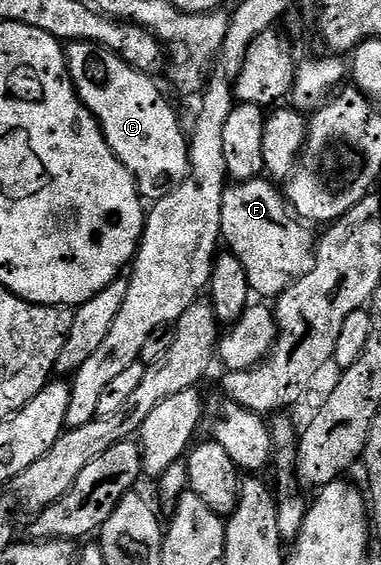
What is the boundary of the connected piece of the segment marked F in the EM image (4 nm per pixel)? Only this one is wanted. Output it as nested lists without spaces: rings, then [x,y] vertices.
[[[268,178],[242,180],[225,187],[222,198],[223,243],[242,262],[248,285],[260,298],[281,296],[296,277],[303,276],[312,267],[314,259],[313,229],[293,215],[281,189],[271,183],[275,184]]]

